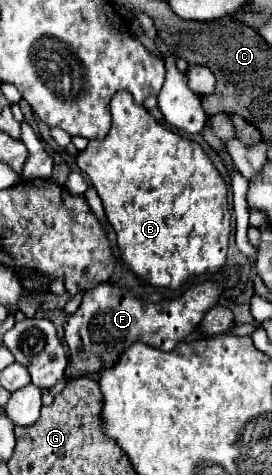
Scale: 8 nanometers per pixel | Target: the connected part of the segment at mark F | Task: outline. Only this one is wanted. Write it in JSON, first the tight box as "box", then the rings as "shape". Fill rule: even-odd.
{"box":[64,282,222,380],"shape":[[[214,282],[192,286],[182,298],[164,300],[158,304],[140,304],[140,298],[124,292],[116,284],[98,284],[86,290],[78,310],[64,322],[64,340],[70,356],[66,366],[66,378],[76,380],[84,374],[98,374],[104,368],[112,368],[120,354],[134,342],[144,342],[160,350],[172,350],[178,342],[192,336],[204,312],[216,306],[222,288]]]}

